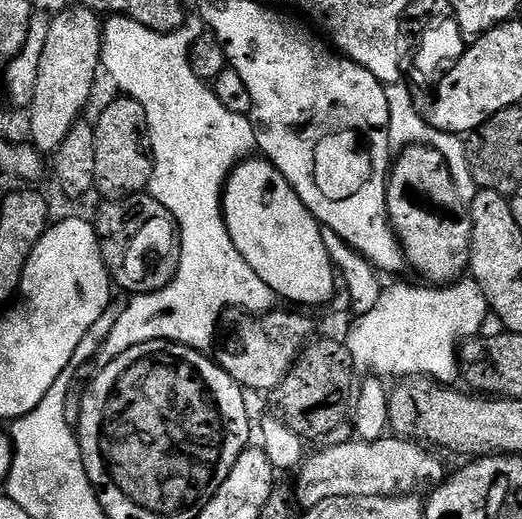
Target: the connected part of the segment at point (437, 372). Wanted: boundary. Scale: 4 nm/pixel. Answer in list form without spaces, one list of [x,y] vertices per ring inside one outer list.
[[[461,277],[454,283],[447,285],[420,285],[424,287],[407,287],[406,284],[400,283],[397,287],[381,290],[380,296],[378,297],[378,303],[369,312],[361,314],[356,319],[356,328],[352,331],[352,340],[347,340],[346,346],[349,351],[352,352],[352,366],[353,368],[359,369],[360,367],[364,373],[375,373],[380,377],[389,377],[388,375],[400,375],[396,377],[423,377],[426,379],[434,379],[441,385],[452,385],[457,382],[460,373],[460,361],[458,358],[458,348],[461,343],[466,339],[479,336],[480,331],[484,327],[484,322],[490,319],[490,308],[488,306],[488,299],[482,293],[482,289],[476,283],[476,280],[471,277]]]

